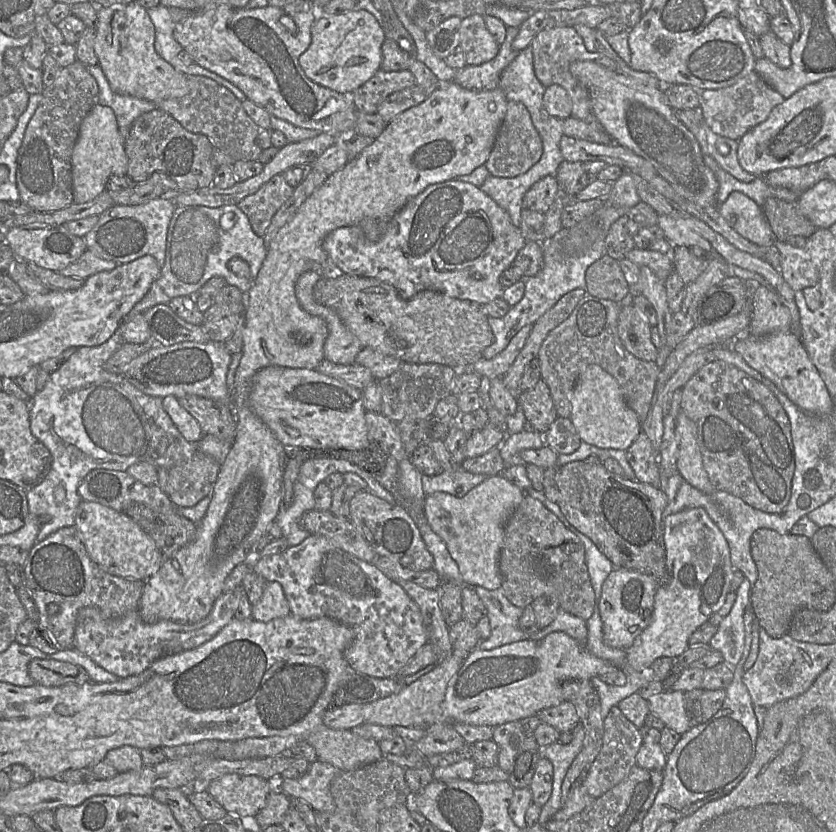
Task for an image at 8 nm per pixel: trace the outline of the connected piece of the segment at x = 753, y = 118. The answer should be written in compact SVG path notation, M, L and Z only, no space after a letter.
M753 71L731 86L701 91L700 111L704 122L714 133L740 140L750 129L765 121L771 110L784 100L785 98L778 91Z

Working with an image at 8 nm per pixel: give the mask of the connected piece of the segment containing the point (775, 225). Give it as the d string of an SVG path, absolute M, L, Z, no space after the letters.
M769 197L762 206L775 240L786 241L792 236L809 238L817 228L800 212L797 201Z

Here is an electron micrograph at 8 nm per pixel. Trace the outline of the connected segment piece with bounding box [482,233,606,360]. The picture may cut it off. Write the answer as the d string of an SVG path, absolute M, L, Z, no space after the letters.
M558 233L546 243L544 248L544 262L542 269L534 276L524 279L525 292L522 299L509 308L501 318L489 317L488 323L494 336L494 341L484 349L482 357L489 360L503 351L510 340L526 325L533 325L545 312L547 312L566 293L574 289L586 288L585 274L587 268L596 260L606 254L605 236L600 236L590 246L574 254L564 254Z

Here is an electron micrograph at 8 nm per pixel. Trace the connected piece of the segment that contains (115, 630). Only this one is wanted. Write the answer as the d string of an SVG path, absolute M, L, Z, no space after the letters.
M241 585L232 592L222 593L208 616L192 624L171 620L147 623L142 620L138 610L127 613L121 619L105 619L96 608L82 608L77 618L73 648L120 679L139 675L162 657L194 649L212 639L234 618L242 588Z

